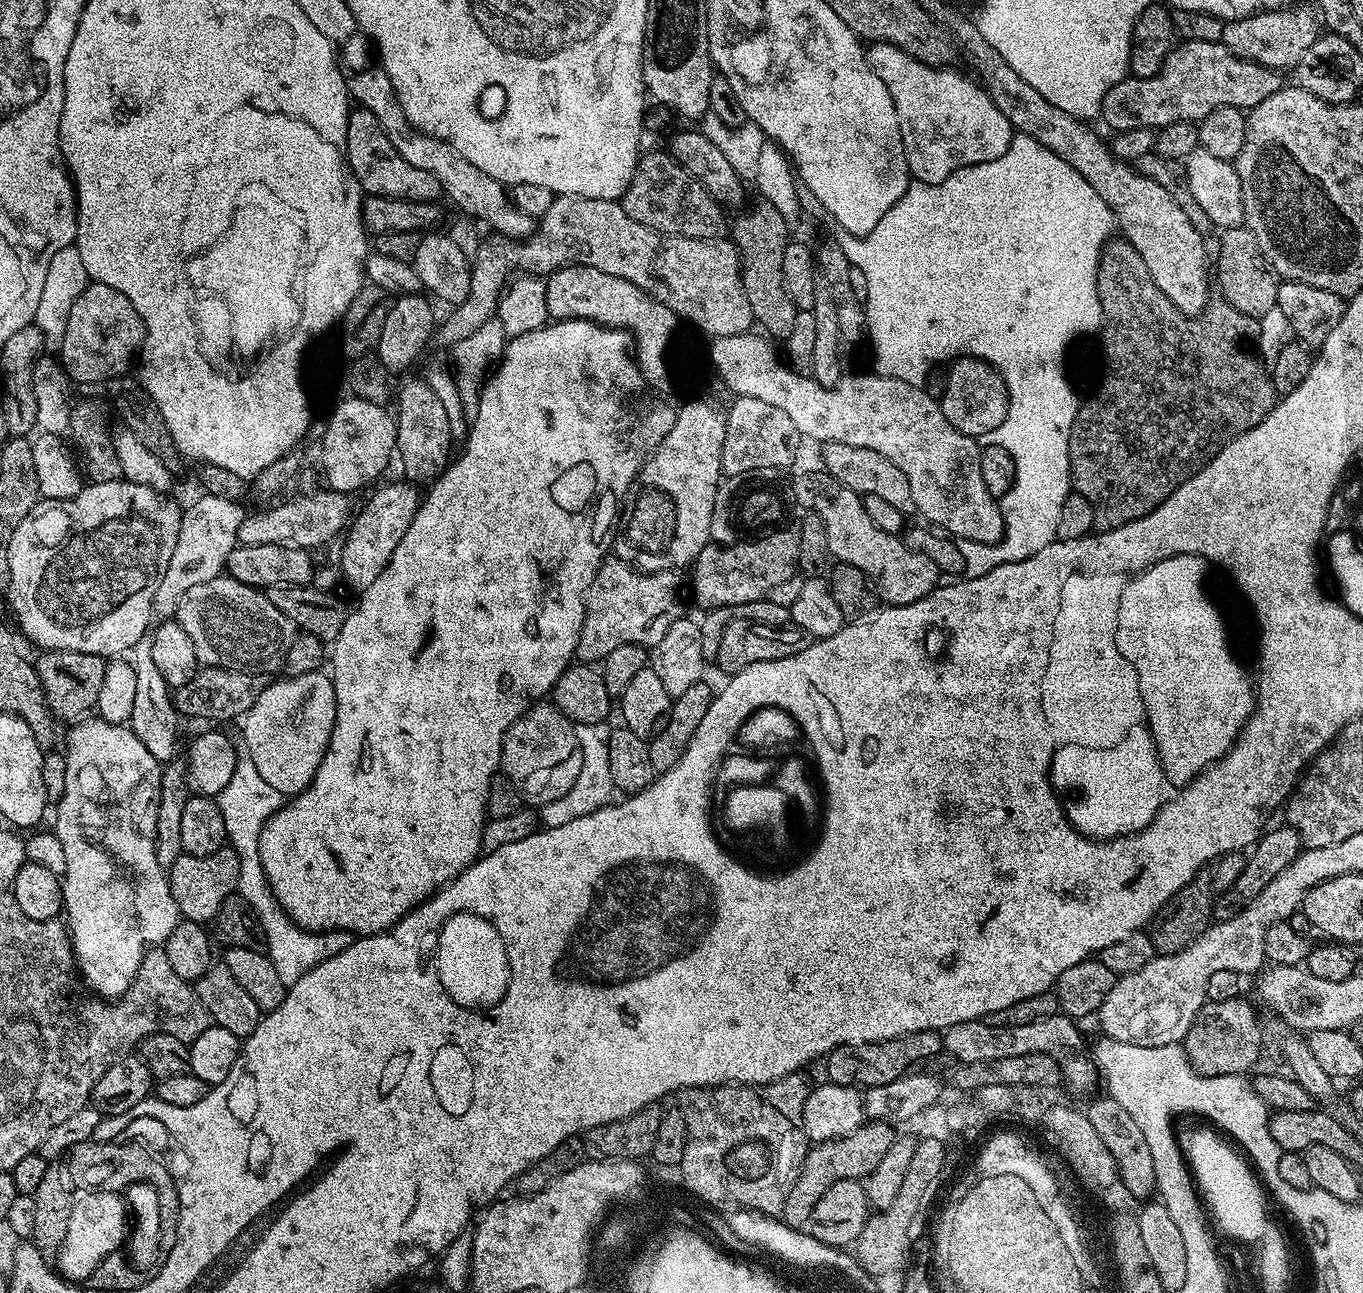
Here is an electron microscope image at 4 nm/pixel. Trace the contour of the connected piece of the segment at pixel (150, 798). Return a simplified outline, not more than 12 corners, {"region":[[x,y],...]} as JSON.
{"region":[[71,725],[54,831],[79,975],[123,997],[182,917],[162,764]]}

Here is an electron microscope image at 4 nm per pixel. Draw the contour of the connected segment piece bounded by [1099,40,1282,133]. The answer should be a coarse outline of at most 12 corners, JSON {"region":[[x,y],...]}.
{"region":[[1185,40],[1102,102],[1113,133],[1251,110],[1281,73]]}

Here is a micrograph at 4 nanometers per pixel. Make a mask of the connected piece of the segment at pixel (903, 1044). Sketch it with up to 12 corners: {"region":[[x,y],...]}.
{"region":[[940,1032],[882,1044],[838,1046],[826,1057],[833,1084],[897,1080],[941,1055]]}

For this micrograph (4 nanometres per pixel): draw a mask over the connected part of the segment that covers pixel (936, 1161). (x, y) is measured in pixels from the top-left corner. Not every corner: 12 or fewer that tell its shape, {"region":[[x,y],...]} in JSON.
{"region":[[919,1141],[897,1198],[854,1245],[866,1270],[903,1264],[925,1235],[948,1152]]}

